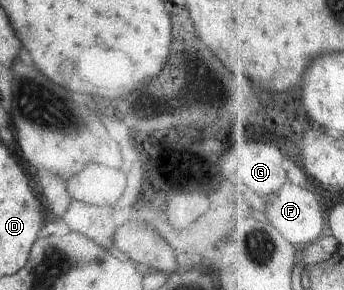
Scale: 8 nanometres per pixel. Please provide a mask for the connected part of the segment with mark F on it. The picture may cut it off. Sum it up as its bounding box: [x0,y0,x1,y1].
[258,182,327,248]

